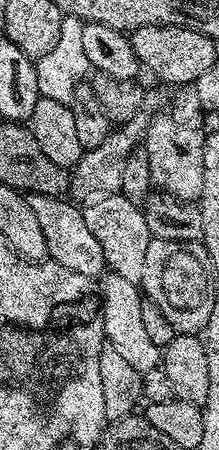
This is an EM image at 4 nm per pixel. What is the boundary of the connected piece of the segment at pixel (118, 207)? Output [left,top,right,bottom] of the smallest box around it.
[81,192,150,286]

